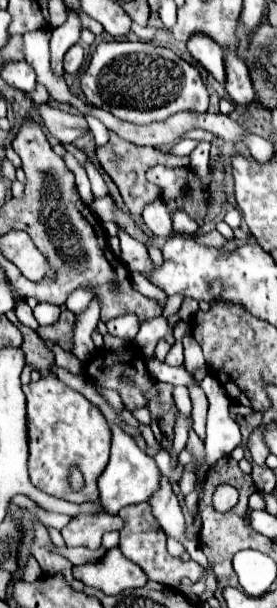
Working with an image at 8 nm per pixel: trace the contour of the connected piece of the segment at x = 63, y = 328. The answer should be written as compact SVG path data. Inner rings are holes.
M64 311L54 325L38 327L36 333L38 333L38 337L42 337L46 341L52 341L52 343L60 345L64 351L72 353L74 347L70 347L70 331L74 331L74 319L76 317L70 311Z

